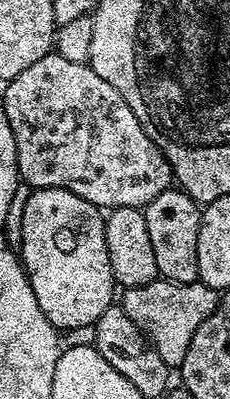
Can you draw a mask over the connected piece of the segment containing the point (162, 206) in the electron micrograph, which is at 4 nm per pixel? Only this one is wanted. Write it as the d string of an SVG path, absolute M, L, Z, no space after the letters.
M170 187L162 195L143 208L146 219L146 231L150 234L150 247L154 247L154 263L158 263L158 274L163 280L182 283L194 283L198 279L198 227L200 226L201 206L190 194L179 187Z

